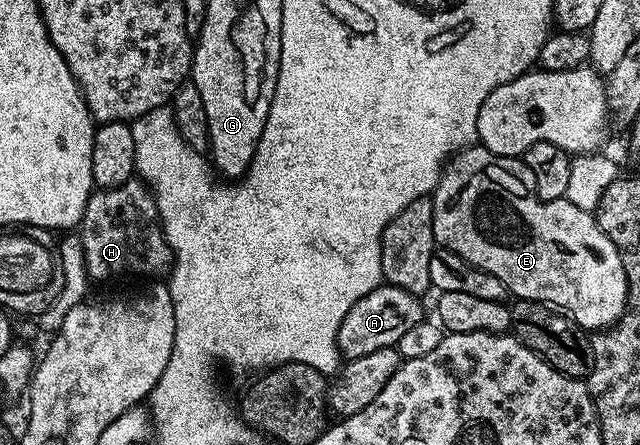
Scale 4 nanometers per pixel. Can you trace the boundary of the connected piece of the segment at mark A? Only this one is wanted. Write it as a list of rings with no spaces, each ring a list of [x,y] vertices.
[[[381,283],[370,295],[362,295],[350,311],[346,311],[346,319],[338,327],[336,346],[340,348],[341,358],[353,361],[362,359],[362,355],[370,355],[373,351],[382,351],[395,347],[398,339],[414,327],[414,323],[425,320],[426,313],[420,306],[421,298],[400,287]]]

